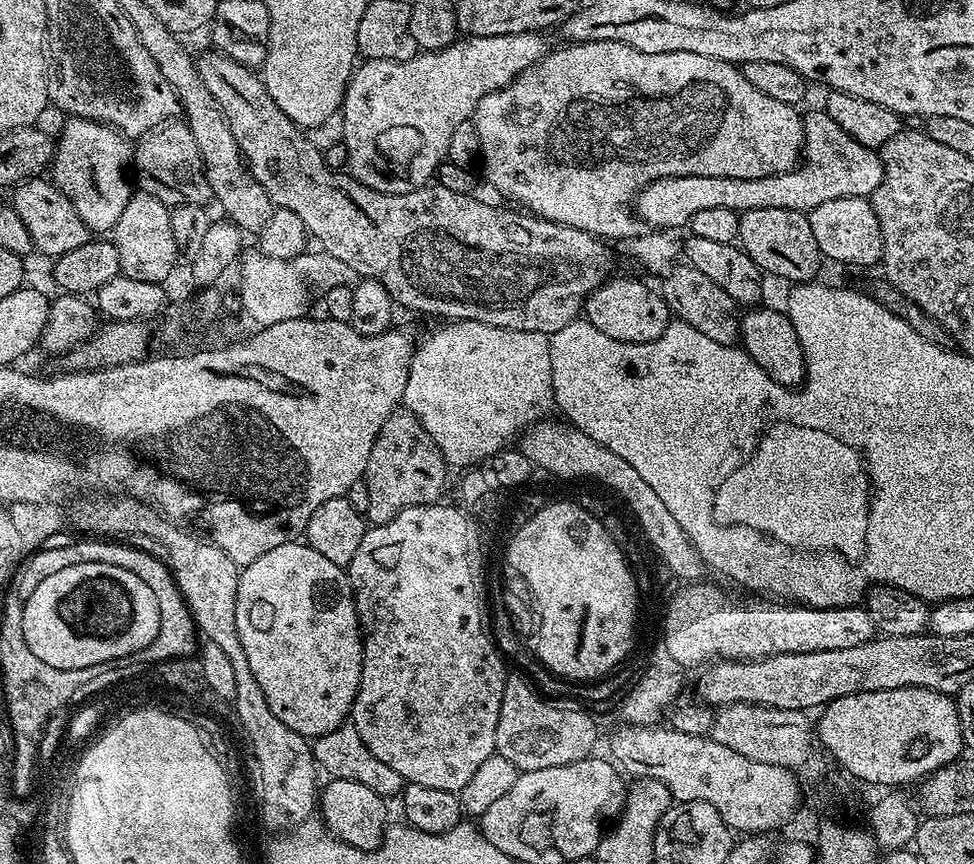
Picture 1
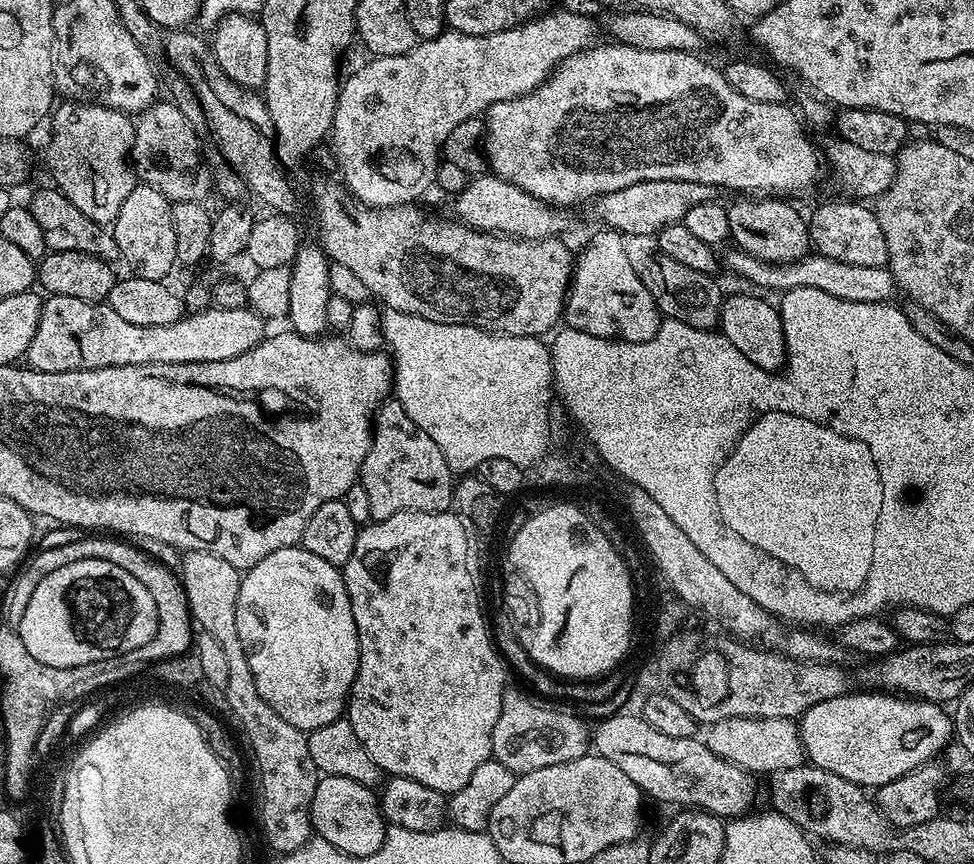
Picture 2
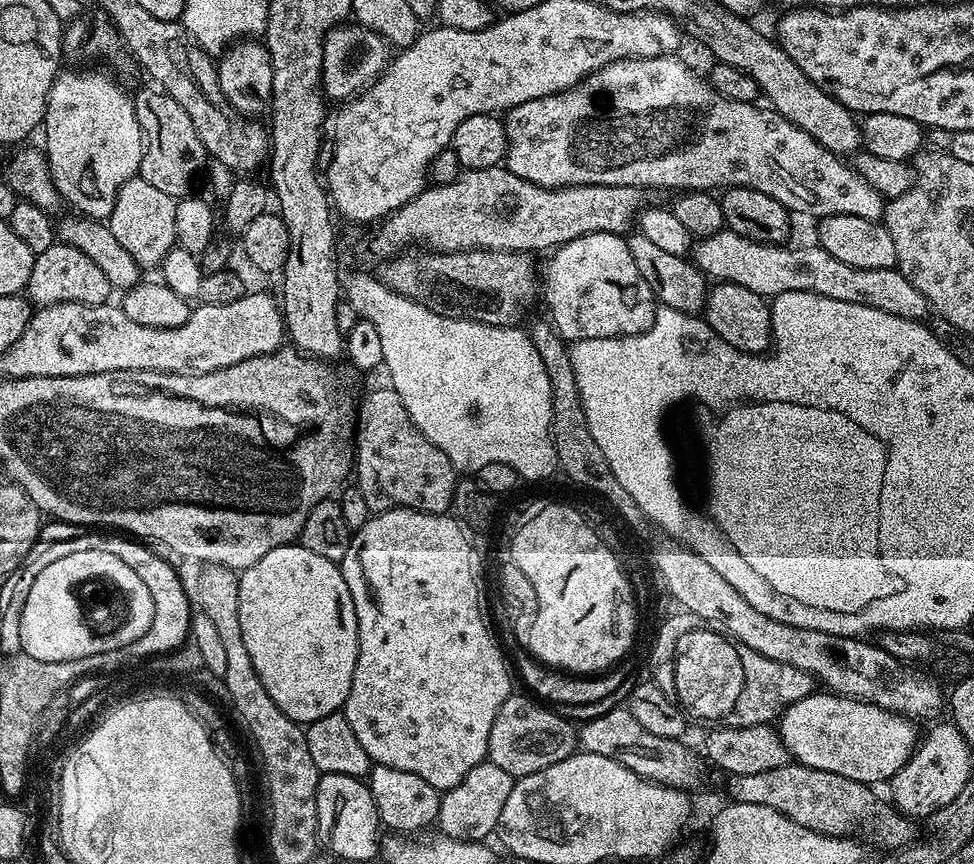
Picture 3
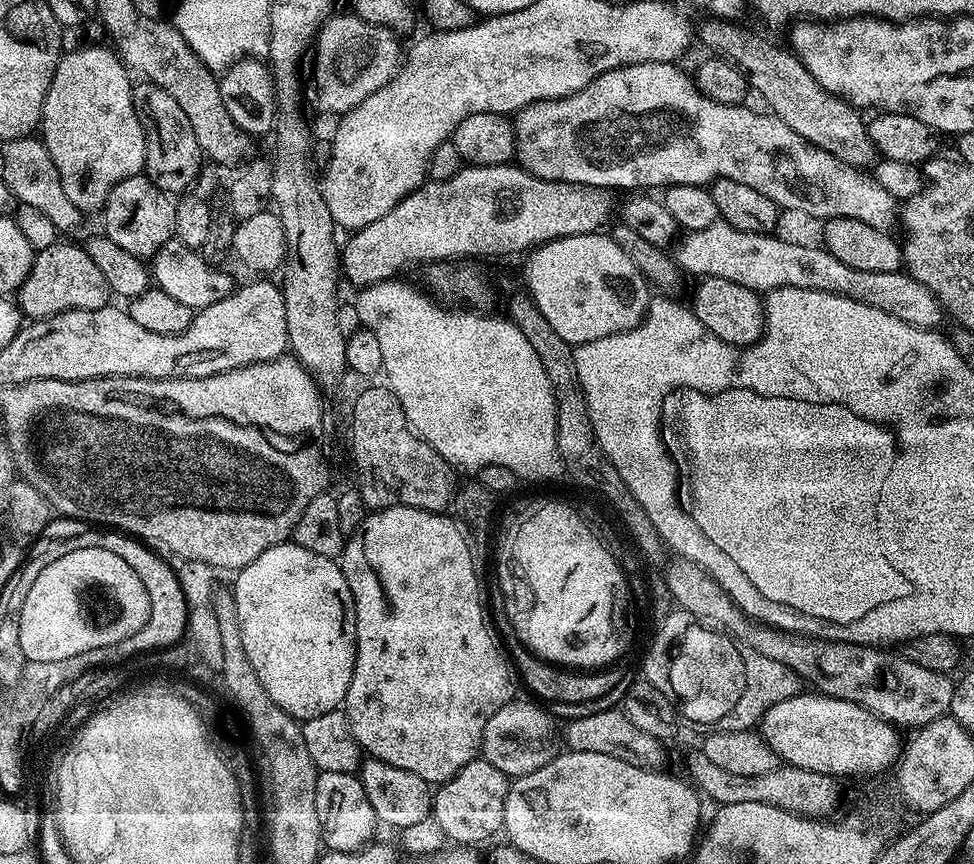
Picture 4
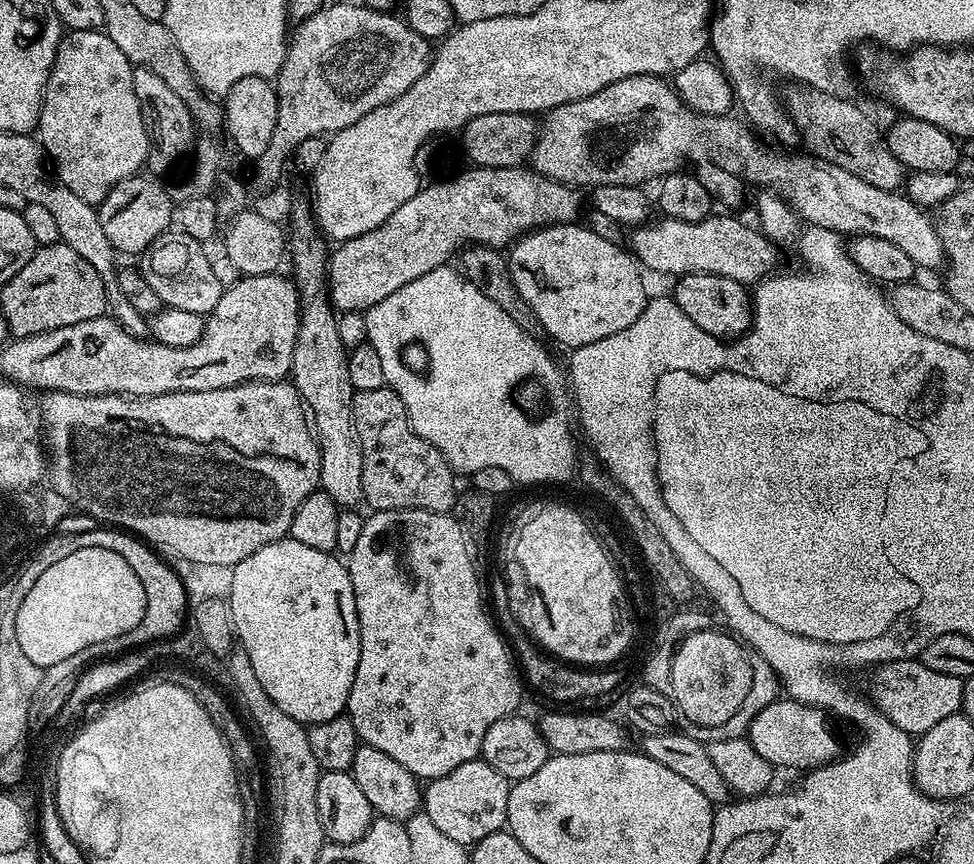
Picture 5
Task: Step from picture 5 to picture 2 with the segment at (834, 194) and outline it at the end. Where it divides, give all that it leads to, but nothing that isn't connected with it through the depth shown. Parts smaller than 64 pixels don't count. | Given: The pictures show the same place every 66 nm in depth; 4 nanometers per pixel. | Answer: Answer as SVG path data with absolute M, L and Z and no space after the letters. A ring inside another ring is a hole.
M619 42L599 43L587 48L584 52L566 58L548 75L533 92L522 94L513 100L503 100L490 106L486 113L486 135L484 137L484 154L491 175L502 178L522 190L526 194L534 194L542 202L553 206L569 206L580 204L583 200L595 201L598 196L607 192L622 190L626 186L634 186L634 182L647 180L681 180L682 182L702 182L710 184L717 190L733 188L736 194L779 194L784 198L792 198L795 192L804 192L811 184L820 180L822 172L822 156L814 145L808 141L804 133L805 125L801 117L788 109L787 103L771 104L770 102L754 102L754 98L742 98L730 82L726 82L723 71L719 67L699 60L699 55L678 50L642 50L629 44Z

